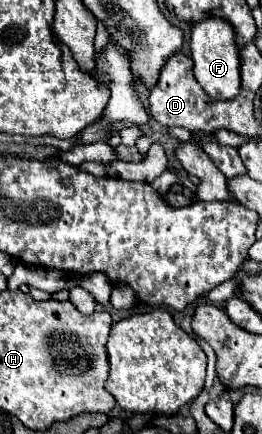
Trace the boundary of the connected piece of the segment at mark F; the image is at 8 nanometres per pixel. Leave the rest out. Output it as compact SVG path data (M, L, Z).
M206 18L196 22L190 36L190 58L194 62L194 76L210 100L230 100L240 92L240 58L234 42L234 28L220 18Z

